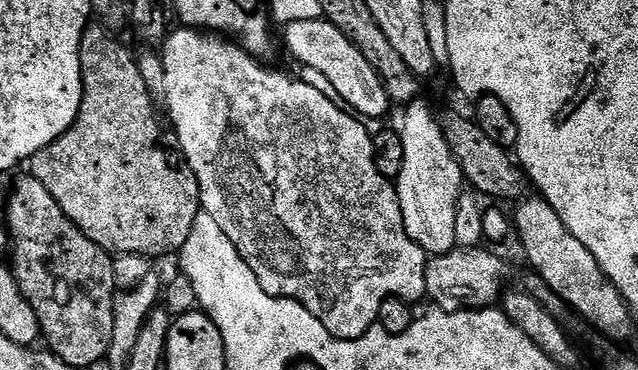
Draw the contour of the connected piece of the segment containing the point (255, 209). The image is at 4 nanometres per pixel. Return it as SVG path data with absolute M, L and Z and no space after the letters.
M179 28L173 29L165 38L162 47L162 57L164 60L166 72L166 118L176 125L176 138L178 149L184 155L188 166L194 172L194 176L200 185L200 205L203 213L214 216L214 220L218 224L218 228L222 228L222 232L226 232L226 236L230 236L230 244L234 244L234 248L238 248L238 252L242 256L242 260L246 260L246 264L250 264L250 268L254 272L254 276L258 276L258 287L265 290L270 296L275 298L289 298L298 304L302 304L302 308L306 308L312 315L321 322L326 328L326 332L330 332L330 336L341 338L342 340L354 340L361 338L368 330L373 329L377 325L380 309L387 298L400 298L403 302L409 304L417 304L416 302L425 301L428 289L426 288L426 268L428 267L429 255L425 254L424 250L419 246L414 239L406 232L406 224L402 216L402 208L400 207L400 198L396 194L396 188L393 179L387 178L386 175L380 171L380 166L376 163L376 146L372 143L372 134L367 130L365 123L361 121L355 113L349 112L339 101L333 100L325 91L314 88L310 84L300 81L299 77L288 74L283 74L280 70L271 70L268 66L260 66L261 59L253 56L244 49L243 46L237 44L235 41L229 40L224 36L209 36L207 33L201 32L195 28Z

